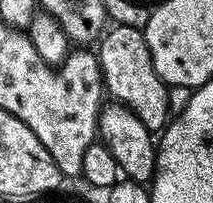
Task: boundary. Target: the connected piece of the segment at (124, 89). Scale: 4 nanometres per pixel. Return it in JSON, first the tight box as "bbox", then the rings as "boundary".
{"bbox":[97,25,173,131],"boundary":[[[112,25],[98,39],[97,53],[106,93],[110,97],[112,94],[115,97],[112,99],[118,105],[129,108],[129,112],[133,112],[133,116],[137,116],[137,120],[141,120],[141,124],[145,124],[147,130],[162,131],[173,114],[167,95],[169,87],[161,80],[161,76],[157,76],[157,68],[153,68],[153,56],[149,52],[149,44],[145,40],[143,31]]]}

